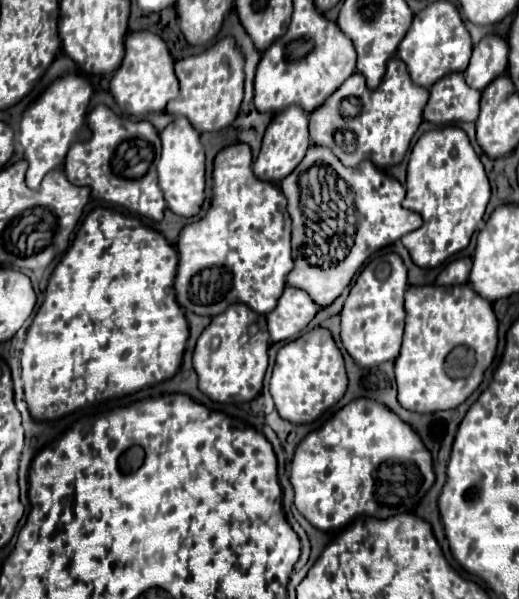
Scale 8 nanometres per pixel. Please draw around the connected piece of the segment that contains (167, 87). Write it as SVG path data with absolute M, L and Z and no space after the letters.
M148 30L130 32L126 36L126 56L110 80L110 92L120 110L130 116L162 112L170 100L178 98L180 92L178 80L174 76L174 60L168 52L166 42Z

